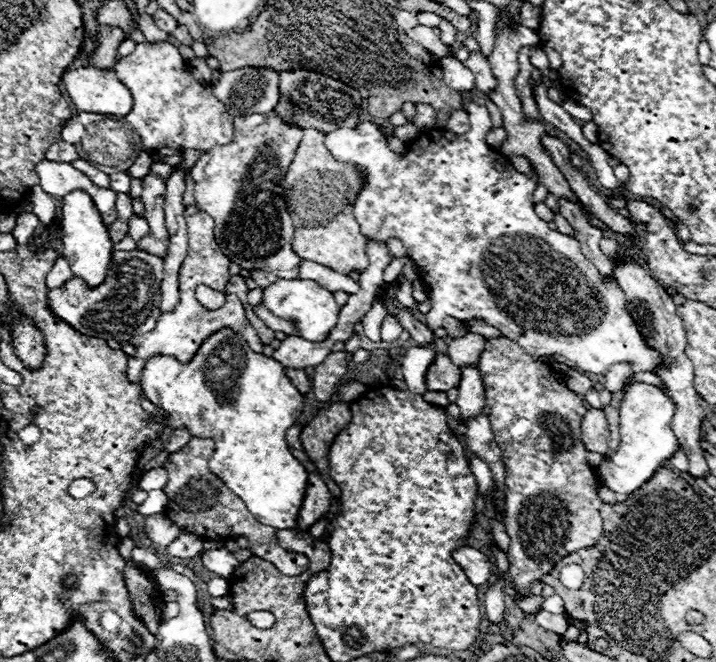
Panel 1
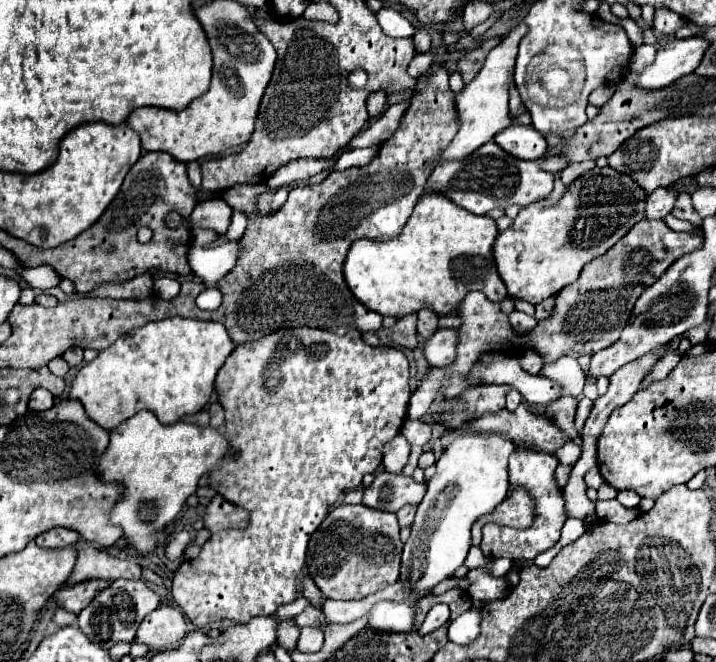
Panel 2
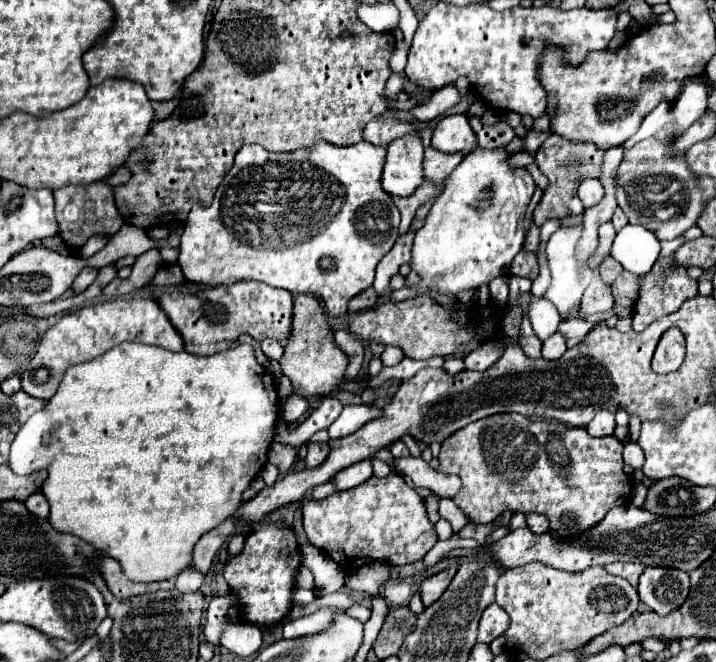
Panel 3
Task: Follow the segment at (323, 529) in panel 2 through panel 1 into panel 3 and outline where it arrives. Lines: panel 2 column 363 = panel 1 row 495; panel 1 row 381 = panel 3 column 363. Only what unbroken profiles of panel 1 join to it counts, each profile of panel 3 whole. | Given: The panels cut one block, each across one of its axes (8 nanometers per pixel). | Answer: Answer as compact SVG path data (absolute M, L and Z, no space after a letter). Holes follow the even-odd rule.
M394 472L386 478L372 476L360 486L334 492L324 500L310 500L302 506L302 516L308 540L338 564L362 558L404 566L422 560L438 540L426 516L424 500Z

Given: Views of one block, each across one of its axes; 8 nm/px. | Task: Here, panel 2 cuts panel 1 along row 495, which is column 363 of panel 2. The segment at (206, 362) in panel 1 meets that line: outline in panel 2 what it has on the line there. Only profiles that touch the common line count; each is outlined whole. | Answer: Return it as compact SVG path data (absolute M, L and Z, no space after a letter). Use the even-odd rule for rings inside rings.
M426 190L420 196L404 230L396 238L380 242L370 238L358 238L352 242L344 260L344 280L358 302L362 302L366 308L382 316L400 318L418 312L422 308L434 310L436 314L448 314L472 290L480 290L490 300L502 302L508 296L508 292L502 278L496 272L492 256L492 244L496 236L498 236L496 222L490 220L488 216L476 216L472 212L466 212L462 206L454 204L448 196L442 196L442 192Z

